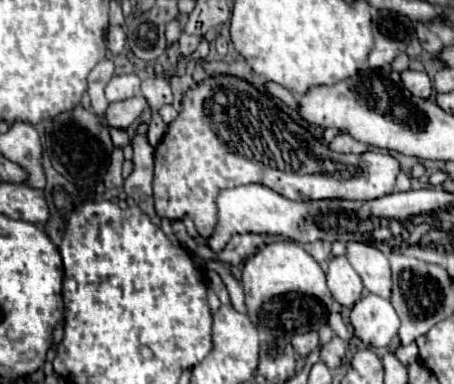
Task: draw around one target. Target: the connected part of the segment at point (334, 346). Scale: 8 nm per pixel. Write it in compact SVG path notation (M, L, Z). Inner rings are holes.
M334 336L326 346L320 348L320 360L330 368L338 368L344 360L344 352L346 352L346 346L344 346L344 340L340 340L338 336Z

